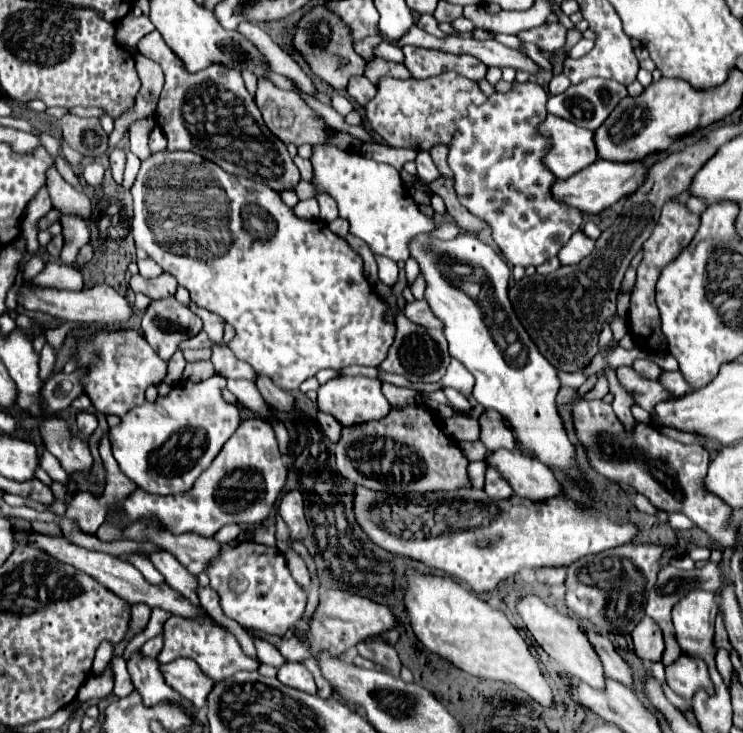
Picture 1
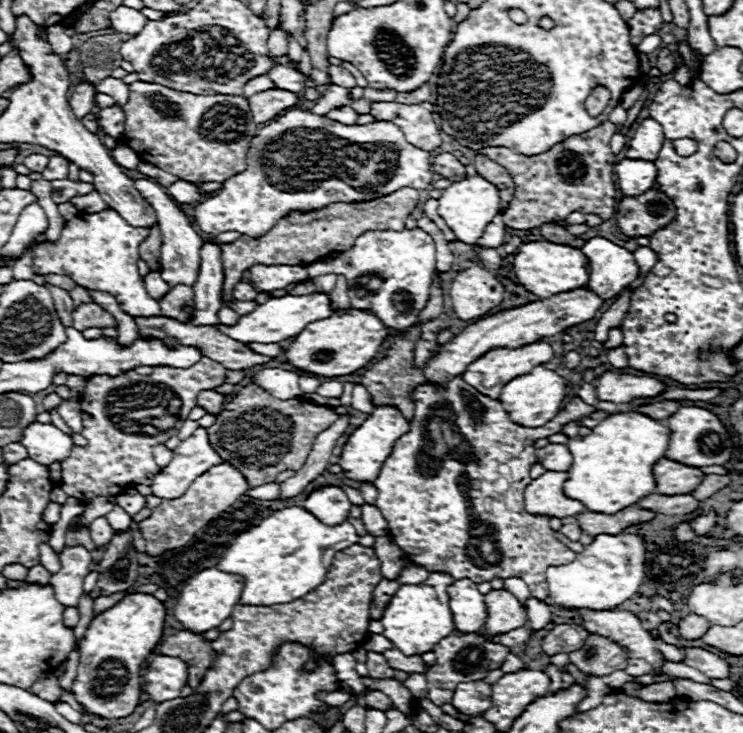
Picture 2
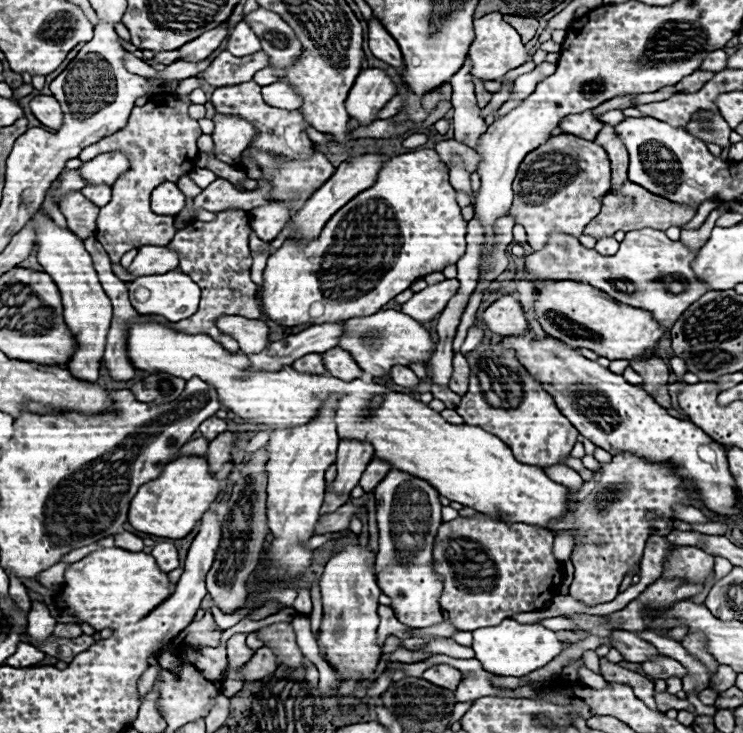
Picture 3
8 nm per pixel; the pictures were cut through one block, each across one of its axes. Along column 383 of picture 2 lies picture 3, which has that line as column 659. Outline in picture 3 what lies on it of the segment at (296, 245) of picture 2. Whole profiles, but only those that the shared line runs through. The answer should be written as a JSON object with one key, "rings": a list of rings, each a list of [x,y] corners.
{"rings":[[[626,182],[616,190],[614,188],[608,190],[608,194],[602,196],[600,202],[602,202],[600,214],[584,228],[584,234],[594,236],[596,240],[604,238],[604,236],[612,236],[616,230],[630,232],[630,230],[640,230],[646,226],[654,226],[656,230],[666,230],[670,226],[684,226],[696,214],[694,208],[674,204],[666,198],[658,198],[656,194],[650,194],[648,190],[642,190],[642,186],[634,186],[634,182]]]}

